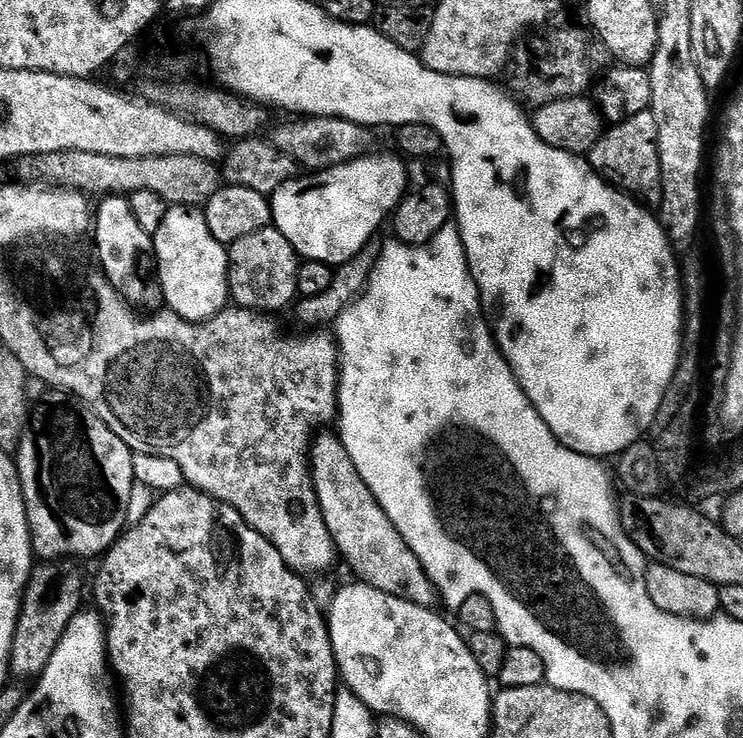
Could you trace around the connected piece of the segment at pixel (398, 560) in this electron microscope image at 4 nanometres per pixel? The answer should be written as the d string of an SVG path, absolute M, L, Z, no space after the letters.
M339 435L324 436L321 440L319 437L313 443L310 471L326 530L330 530L330 538L336 544L339 559L352 567L356 575L353 577L374 590L382 590L382 594L394 594L423 608L432 608L438 600L435 586L422 562L418 562L414 550L410 550L402 534L398 534L394 522L390 522L386 510L382 510L374 494L370 494L370 486L366 486L362 474L358 474Z

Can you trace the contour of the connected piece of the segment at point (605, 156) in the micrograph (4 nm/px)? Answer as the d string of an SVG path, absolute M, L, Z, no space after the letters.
M650 110L640 112L607 129L606 134L593 146L590 163L595 171L617 189L625 193L633 192L628 193L633 197L641 196L636 198L645 205L659 205L663 196L660 188L660 156L656 153L656 140L656 119Z

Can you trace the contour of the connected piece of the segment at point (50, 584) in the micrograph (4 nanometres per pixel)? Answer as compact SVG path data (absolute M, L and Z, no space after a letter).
M40 562L32 569L32 576L24 591L24 601L20 607L18 626L14 630L14 642L12 643L12 658L10 661L10 672L13 677L20 680L35 681L46 670L50 658L54 658L54 650L58 642L66 634L66 626L70 626L77 612L81 611L80 595L84 592L84 580L76 568L71 568L68 562Z

